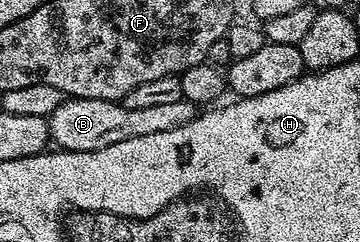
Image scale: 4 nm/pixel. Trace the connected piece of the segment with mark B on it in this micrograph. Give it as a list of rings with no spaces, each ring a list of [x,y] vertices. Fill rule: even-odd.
[[[68,98],[47,118],[47,127],[51,133],[50,141],[58,149],[73,152],[93,152],[101,148],[109,148],[109,144],[121,144],[121,140],[133,140],[133,136],[153,136],[153,132],[169,132],[169,128],[181,128],[181,124],[189,124],[197,113],[197,107],[186,100],[177,104],[160,104],[150,108],[125,108],[122,101],[93,100],[92,98]]]

